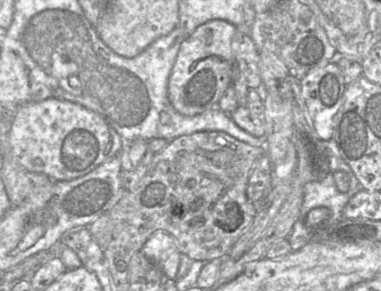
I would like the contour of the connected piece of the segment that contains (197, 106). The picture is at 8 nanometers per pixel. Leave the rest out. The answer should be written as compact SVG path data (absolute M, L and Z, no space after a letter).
M212 19L196 28L177 53L168 80L168 98L177 112L194 116L218 106L218 101L234 76L231 48L238 27L223 19Z

